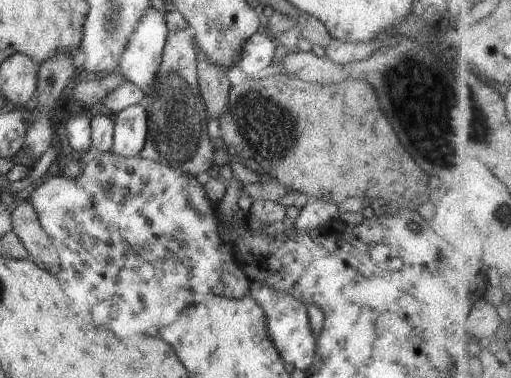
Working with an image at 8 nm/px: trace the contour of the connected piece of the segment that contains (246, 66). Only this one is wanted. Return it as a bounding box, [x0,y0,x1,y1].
[235,32,278,77]

